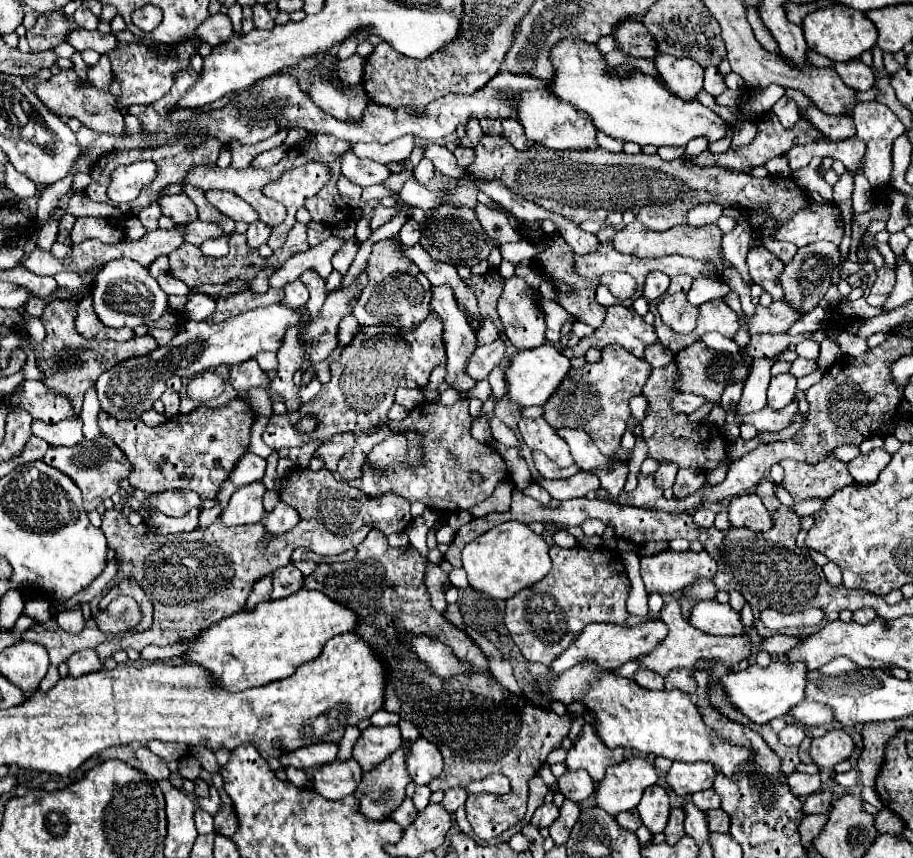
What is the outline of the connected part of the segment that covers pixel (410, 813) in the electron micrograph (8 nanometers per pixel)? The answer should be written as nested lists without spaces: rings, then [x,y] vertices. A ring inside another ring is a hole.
[[[406,797],[403,803],[389,815],[389,819],[401,823],[405,829],[413,823],[413,819],[417,817],[417,809],[410,797]]]

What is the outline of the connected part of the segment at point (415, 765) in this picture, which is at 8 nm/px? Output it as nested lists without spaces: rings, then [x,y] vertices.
[[[419,737],[413,743],[405,743],[407,771],[417,785],[427,785],[443,771],[443,759],[439,749],[427,739]]]

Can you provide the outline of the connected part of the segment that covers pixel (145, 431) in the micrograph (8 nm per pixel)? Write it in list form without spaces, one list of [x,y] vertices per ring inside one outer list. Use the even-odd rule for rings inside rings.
[[[231,399],[219,407],[197,407],[187,415],[167,419],[157,427],[147,427],[141,419],[117,421],[107,413],[99,413],[99,429],[109,435],[123,453],[133,461],[135,469],[129,475],[131,485],[147,493],[167,489],[189,489],[201,499],[215,499],[223,479],[229,479],[233,465],[247,453],[255,411],[247,399]]]

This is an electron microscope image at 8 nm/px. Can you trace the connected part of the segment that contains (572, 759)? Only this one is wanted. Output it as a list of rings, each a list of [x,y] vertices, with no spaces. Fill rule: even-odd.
[[[585,723],[579,739],[567,753],[567,767],[571,771],[587,769],[593,781],[601,781],[605,769],[623,761],[623,749],[609,749],[597,735],[593,723]]]

